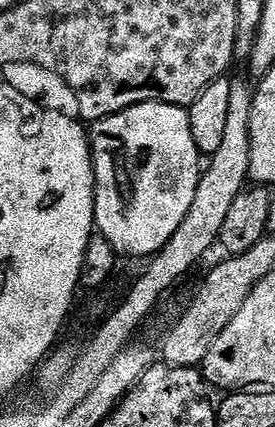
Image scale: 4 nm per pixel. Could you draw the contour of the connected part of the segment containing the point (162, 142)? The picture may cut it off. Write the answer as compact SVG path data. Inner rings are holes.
M141 103L135 107L130 107L127 111L110 115L102 121L101 127L96 126L88 133L88 138L90 141L90 154L94 157L94 226L97 234L106 238L108 245L112 245L112 249L119 257L131 255L134 259L143 258L142 260L145 260L147 257L157 255L180 228L181 223L188 215L188 211L192 207L192 199L196 195L198 181L202 178L204 172L203 164L198 164L200 153L196 149L196 141L192 141L189 110L167 103Z

